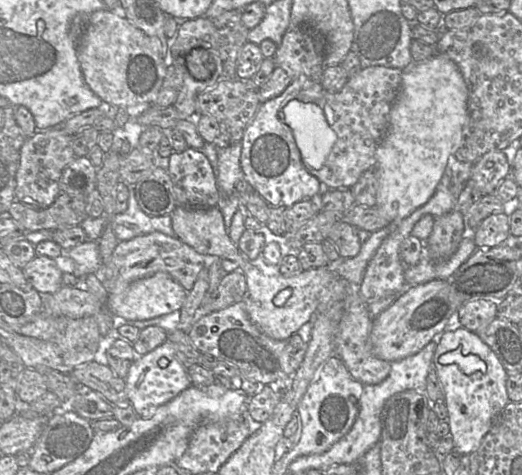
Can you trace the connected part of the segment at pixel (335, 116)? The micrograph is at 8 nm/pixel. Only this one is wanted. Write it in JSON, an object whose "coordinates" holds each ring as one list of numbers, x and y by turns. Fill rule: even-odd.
{"coordinates":[[370,66,362,68,348,78,337,93,329,93,322,89,318,106,323,110,328,125,335,133,336,141,321,169,307,169,324,188,351,189,363,172,375,167,376,149,388,127,390,111,401,87,401,81,401,69]]}

